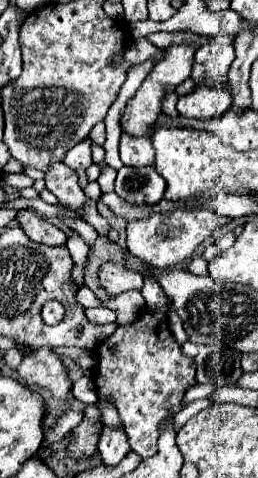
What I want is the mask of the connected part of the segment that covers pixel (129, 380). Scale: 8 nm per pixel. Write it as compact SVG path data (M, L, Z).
M144 311L140 319L120 325L98 349L100 365L94 375L98 395L110 397L126 427L130 449L142 459L157 453L158 423L180 411L184 391L196 383L196 365L182 355L180 345L168 329L166 313Z

